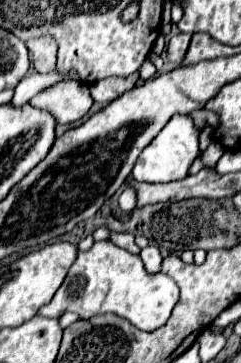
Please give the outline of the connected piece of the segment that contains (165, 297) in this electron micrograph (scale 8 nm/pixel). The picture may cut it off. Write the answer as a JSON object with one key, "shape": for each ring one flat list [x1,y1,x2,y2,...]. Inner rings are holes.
{"shape":[[95,241,89,251,79,251,63,285,57,289,51,303,43,305,37,315,57,319,71,311,81,319,87,319,99,313,115,313,141,331,155,331,167,323,177,301,179,287,167,275,149,273,139,255,133,255,111,241]]}

